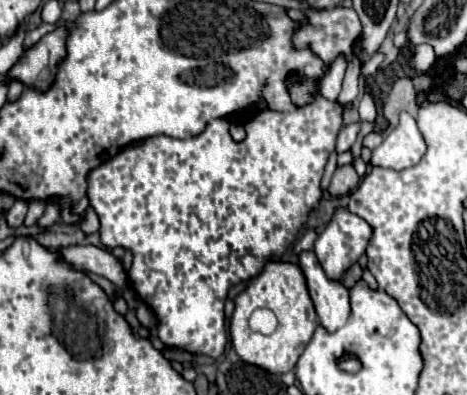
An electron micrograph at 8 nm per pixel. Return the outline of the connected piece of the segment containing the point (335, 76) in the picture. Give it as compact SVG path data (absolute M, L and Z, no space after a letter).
M341 54L331 64L327 76L321 80L321 86L319 86L321 96L325 96L327 100L337 100L339 90L341 90L341 82L343 82L343 76L345 76L345 70L347 70L347 56Z

